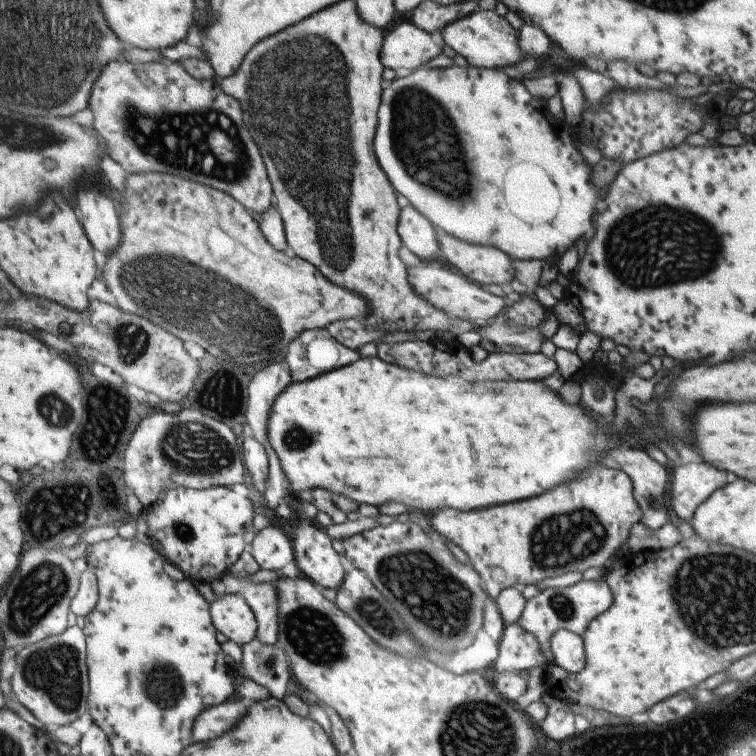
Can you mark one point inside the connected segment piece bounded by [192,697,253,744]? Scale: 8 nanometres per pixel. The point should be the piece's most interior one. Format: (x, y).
(214, 722)

